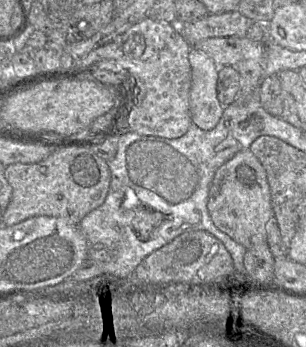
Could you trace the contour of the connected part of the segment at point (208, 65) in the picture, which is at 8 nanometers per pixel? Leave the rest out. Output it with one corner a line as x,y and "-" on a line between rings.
192,47
189,62
191,66
190,116
192,124
203,131
210,131
216,127
224,111
217,97
219,67
209,56

